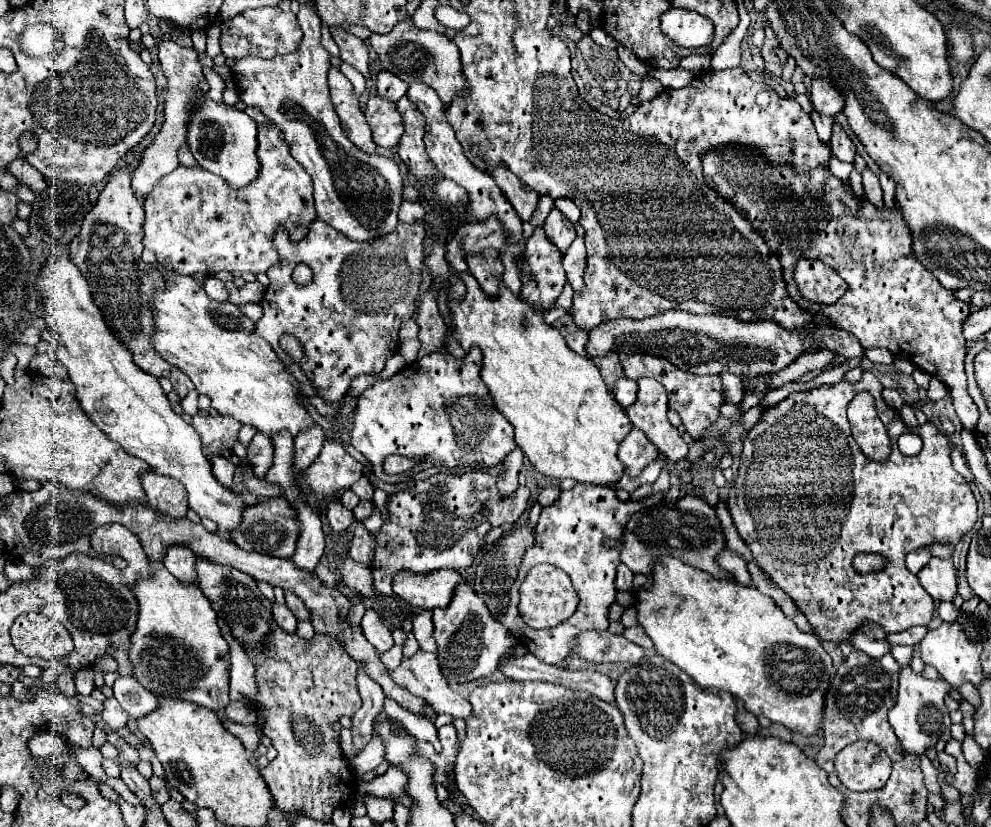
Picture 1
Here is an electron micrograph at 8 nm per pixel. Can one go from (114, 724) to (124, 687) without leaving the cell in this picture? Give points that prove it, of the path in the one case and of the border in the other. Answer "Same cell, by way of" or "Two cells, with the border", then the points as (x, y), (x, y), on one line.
Two cells, with the border (114, 697), (117, 699), (117, 702), (122, 706), (122, 709), (128, 714), (128, 717)

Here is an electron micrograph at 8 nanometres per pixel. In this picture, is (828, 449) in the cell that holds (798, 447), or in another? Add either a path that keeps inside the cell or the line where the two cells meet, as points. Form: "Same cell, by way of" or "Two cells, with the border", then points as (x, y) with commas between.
Same cell, by way of (813, 445)

